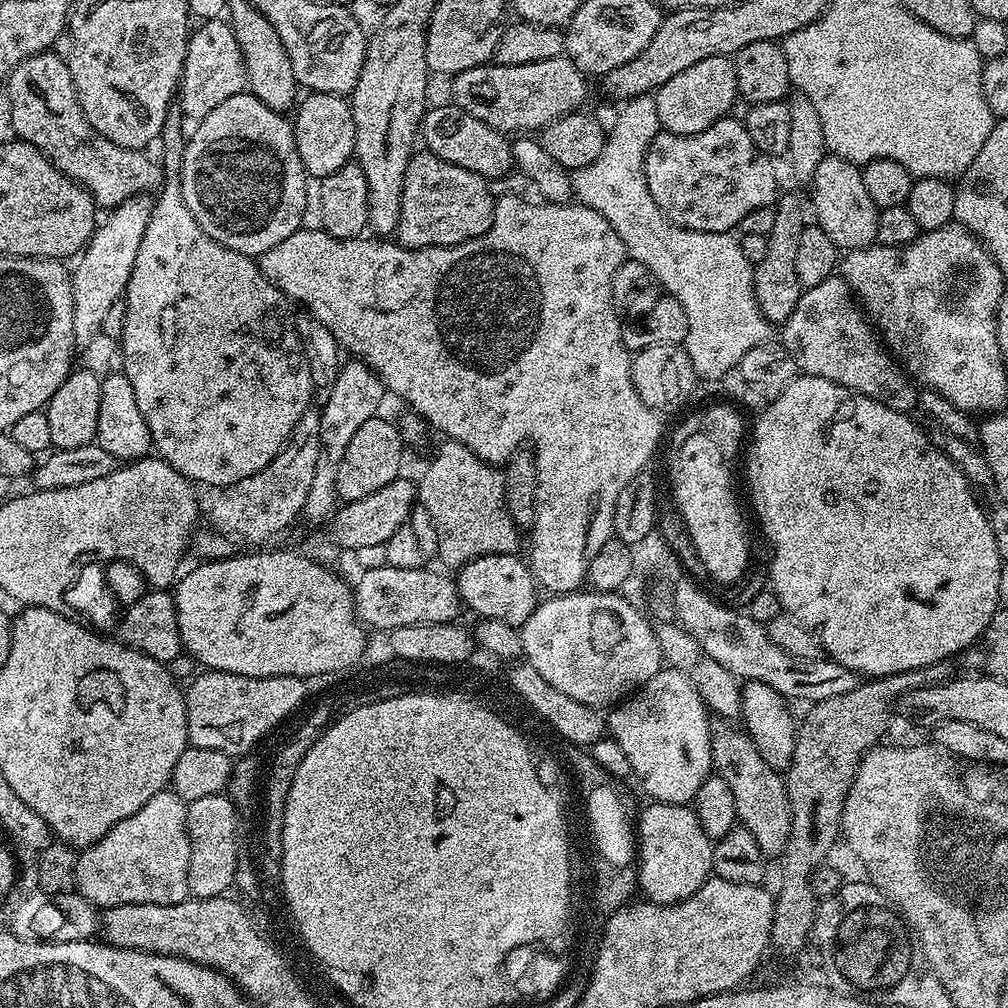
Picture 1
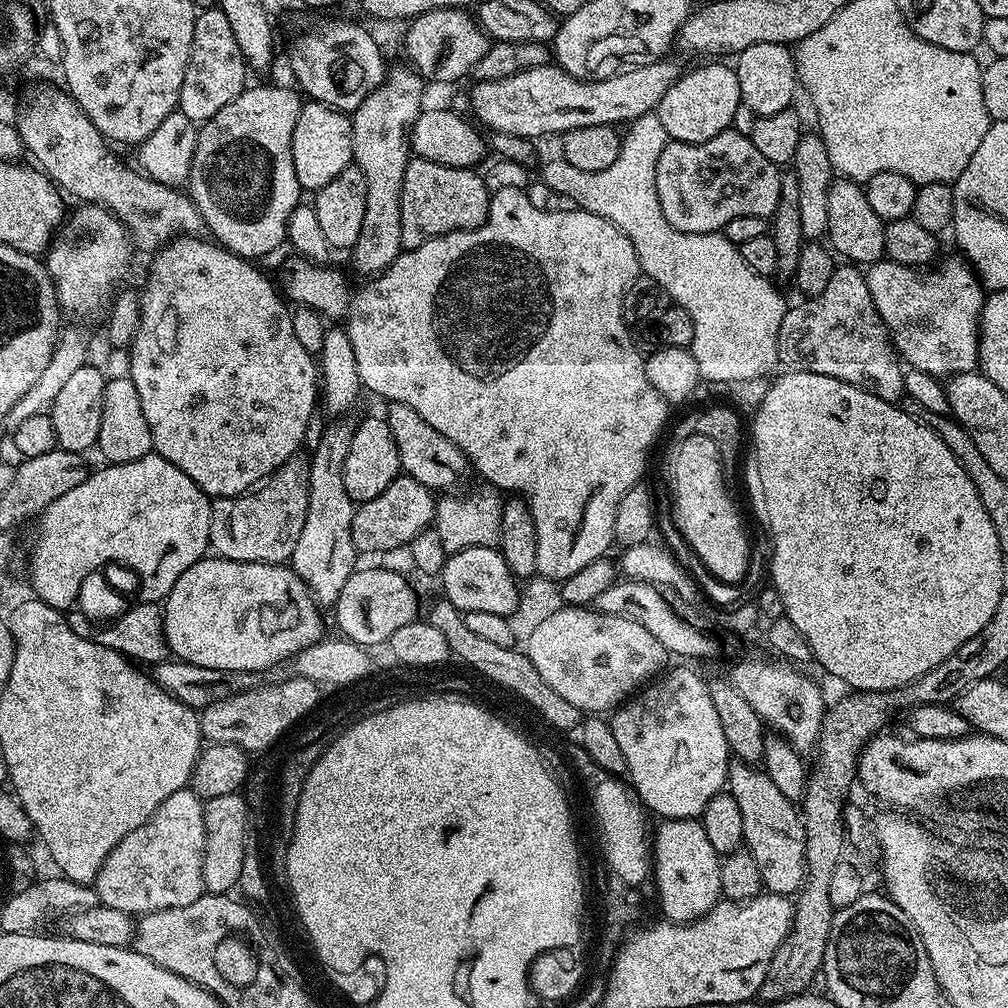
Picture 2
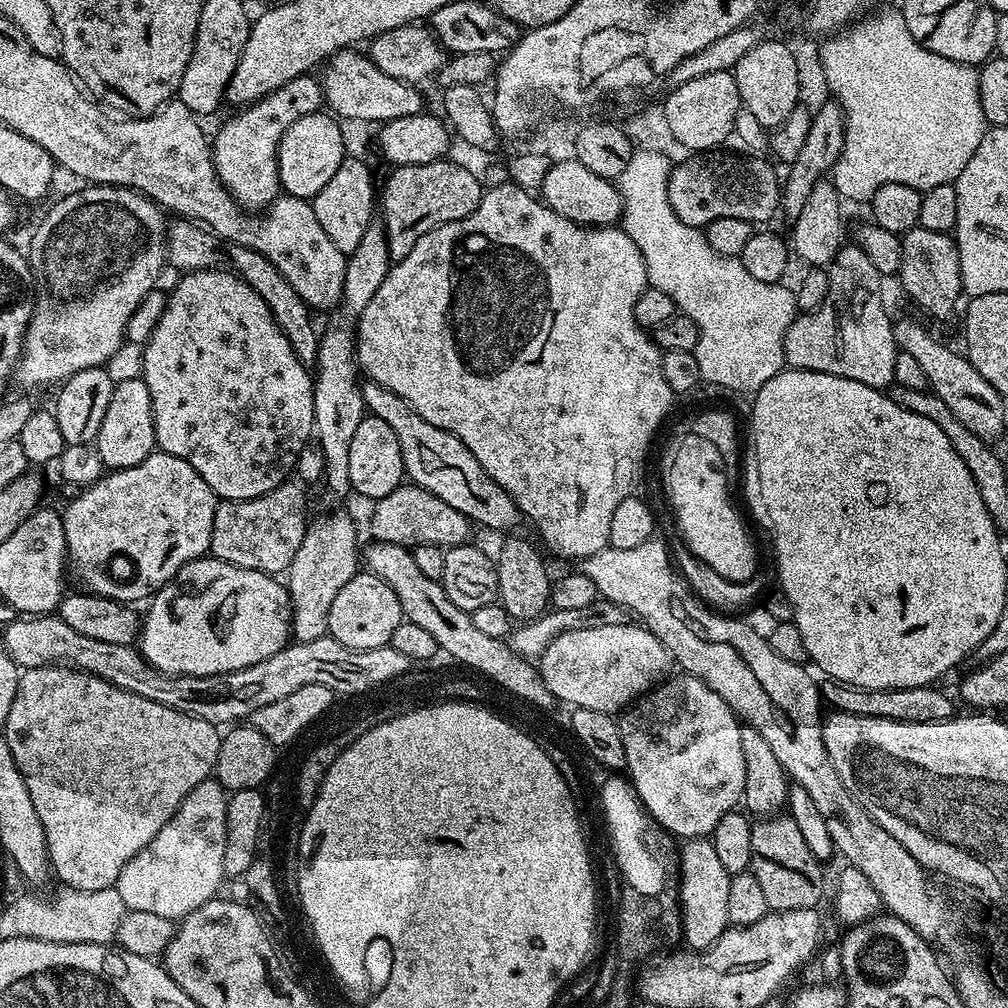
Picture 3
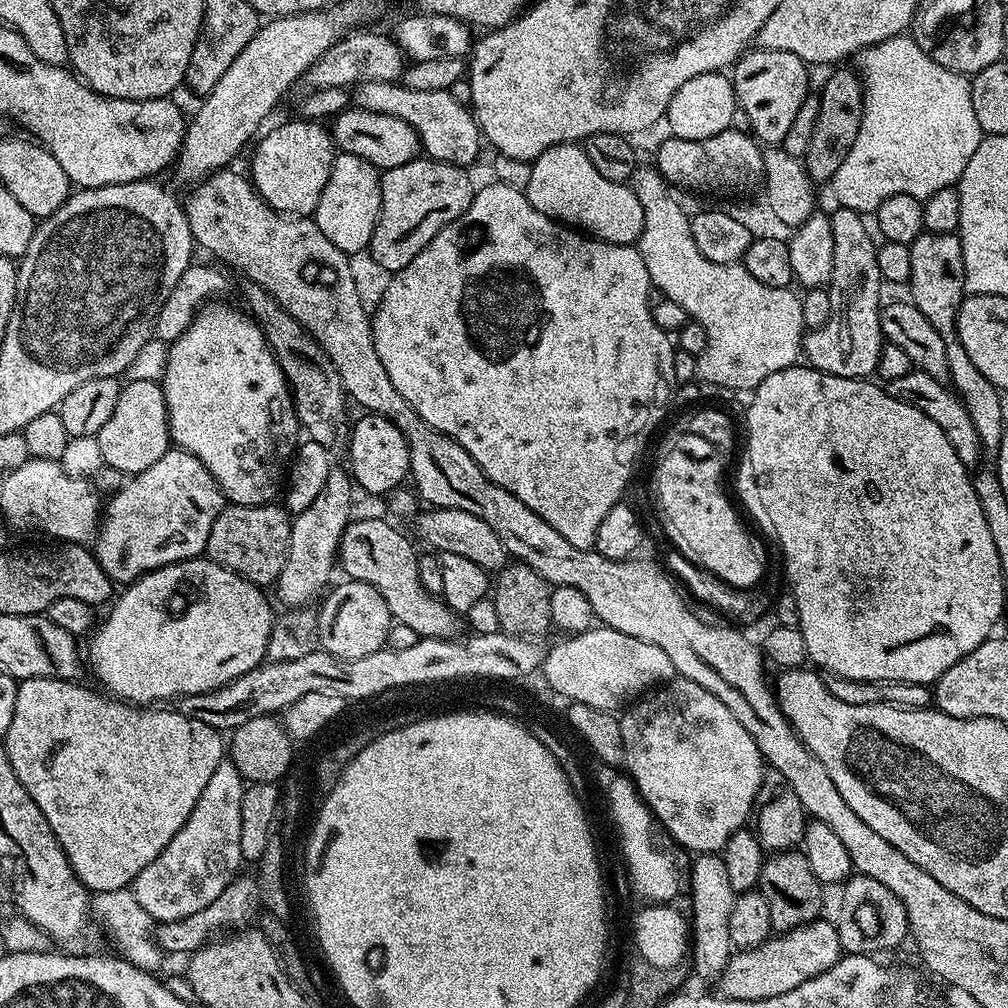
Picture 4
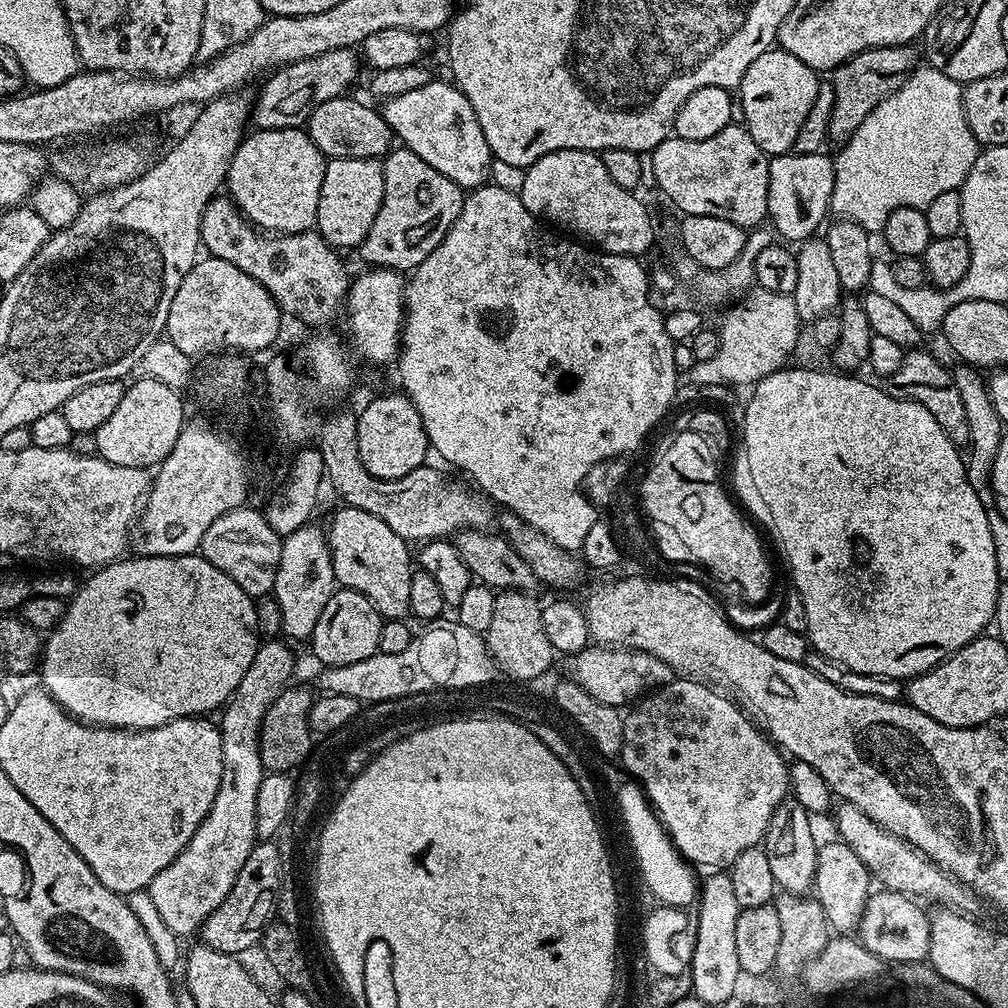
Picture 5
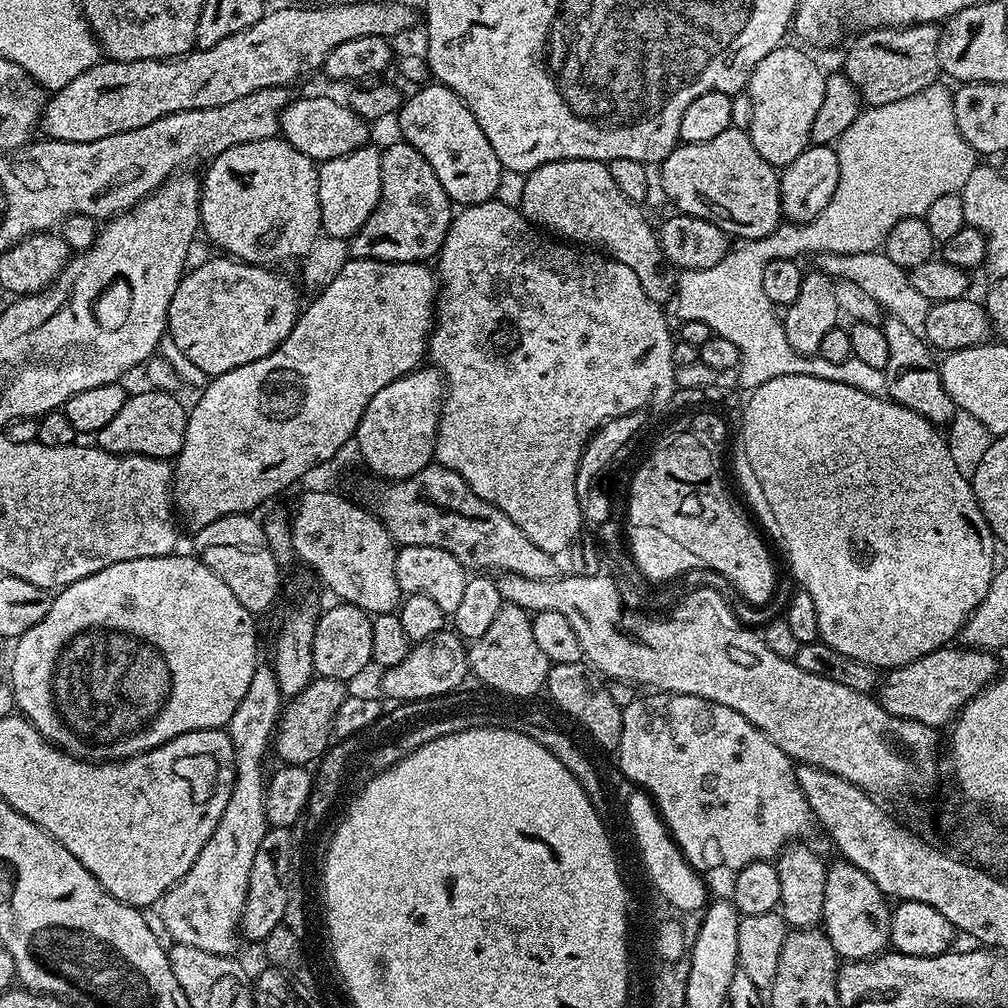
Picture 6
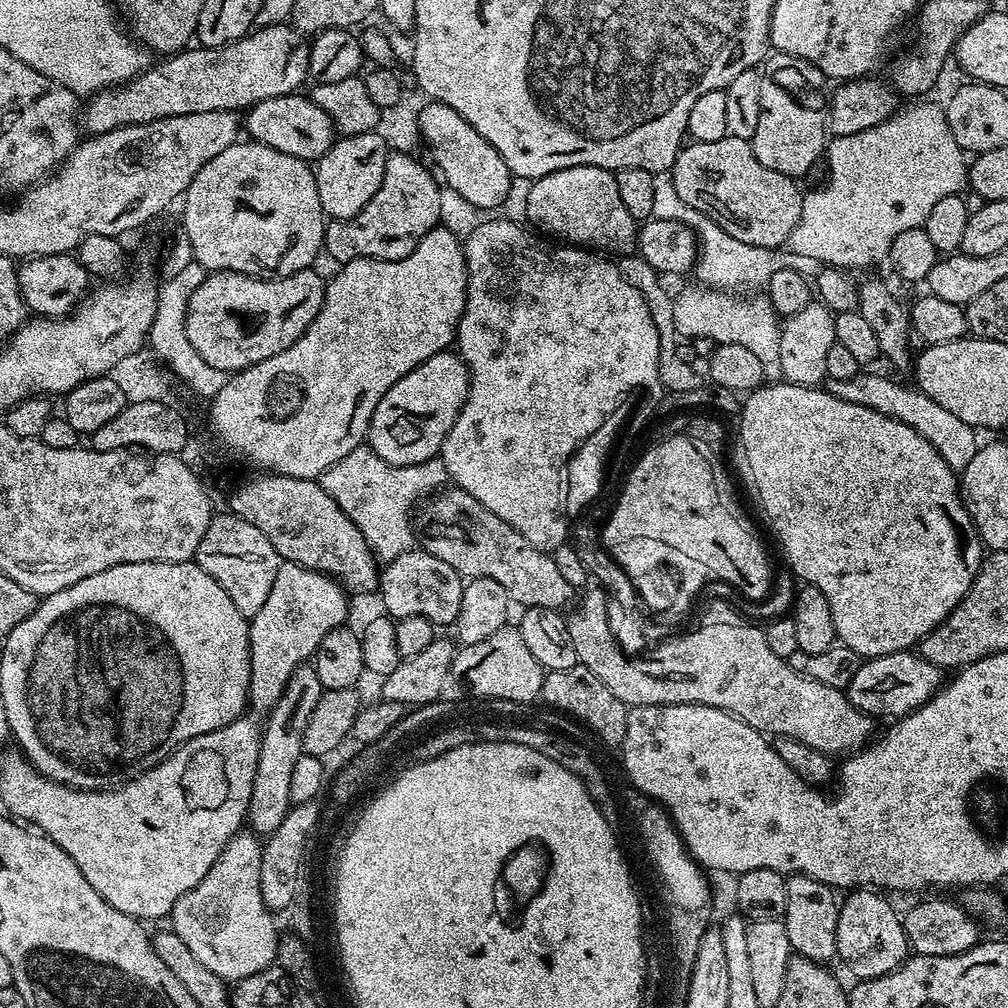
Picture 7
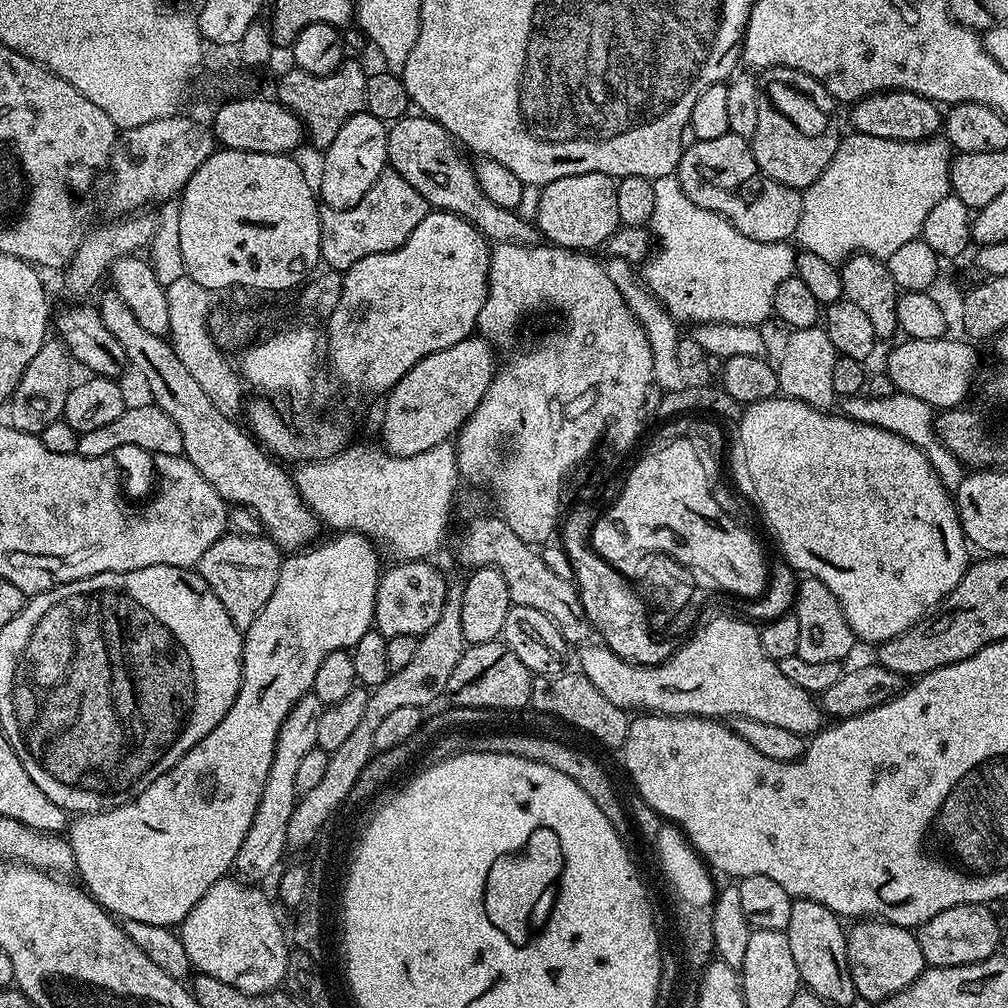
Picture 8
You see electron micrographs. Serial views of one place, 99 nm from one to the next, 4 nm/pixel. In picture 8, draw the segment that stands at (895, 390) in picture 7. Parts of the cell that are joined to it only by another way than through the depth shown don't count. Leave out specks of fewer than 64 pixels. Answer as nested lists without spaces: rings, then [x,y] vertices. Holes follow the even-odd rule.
[[[889,391],[889,396],[846,396],[839,401],[838,408],[845,416],[852,420],[857,420],[870,426],[878,426],[882,430],[890,430],[894,434],[901,436],[906,442],[918,446],[922,454],[930,462],[930,466],[938,474],[942,486],[946,486],[948,491],[955,493],[958,486],[962,486],[966,475],[966,466],[951,452],[950,449],[940,440],[940,435],[936,433],[936,416],[934,409],[922,402],[922,398],[914,398],[905,392]]]

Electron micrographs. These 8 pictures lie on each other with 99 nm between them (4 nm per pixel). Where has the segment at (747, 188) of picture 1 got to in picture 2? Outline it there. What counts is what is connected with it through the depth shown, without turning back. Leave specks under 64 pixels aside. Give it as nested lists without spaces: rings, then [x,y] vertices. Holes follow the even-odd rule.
[[[729,130],[701,144],[669,140],[658,154],[656,189],[662,214],[674,230],[706,234],[724,229],[734,218],[770,218],[781,196],[782,172],[754,147],[751,135]]]

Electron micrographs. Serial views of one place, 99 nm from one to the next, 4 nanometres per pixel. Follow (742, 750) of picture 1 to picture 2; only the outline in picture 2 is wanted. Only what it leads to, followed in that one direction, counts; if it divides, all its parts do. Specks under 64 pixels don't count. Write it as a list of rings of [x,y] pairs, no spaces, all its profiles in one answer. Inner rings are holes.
[[[732,762],[728,765],[727,791],[732,793],[734,802],[738,802],[738,810],[742,810],[742,830],[744,844],[750,854],[754,854],[754,862],[758,862],[758,874],[762,874],[762,882],[768,892],[777,892],[780,896],[791,897],[799,893],[804,885],[804,877],[808,875],[808,863],[804,846],[804,821],[797,805],[759,767],[750,764]]]

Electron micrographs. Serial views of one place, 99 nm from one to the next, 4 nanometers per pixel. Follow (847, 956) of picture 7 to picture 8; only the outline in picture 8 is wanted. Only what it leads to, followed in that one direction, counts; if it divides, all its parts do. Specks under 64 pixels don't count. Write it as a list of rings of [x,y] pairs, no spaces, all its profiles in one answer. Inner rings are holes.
[[[872,918],[853,924],[856,925],[853,928],[849,927],[846,932],[848,963],[852,981],[856,987],[856,995],[861,1001],[884,1000],[913,984],[924,973],[926,965],[922,946],[918,946],[918,938],[913,929],[887,922],[877,922]]]

